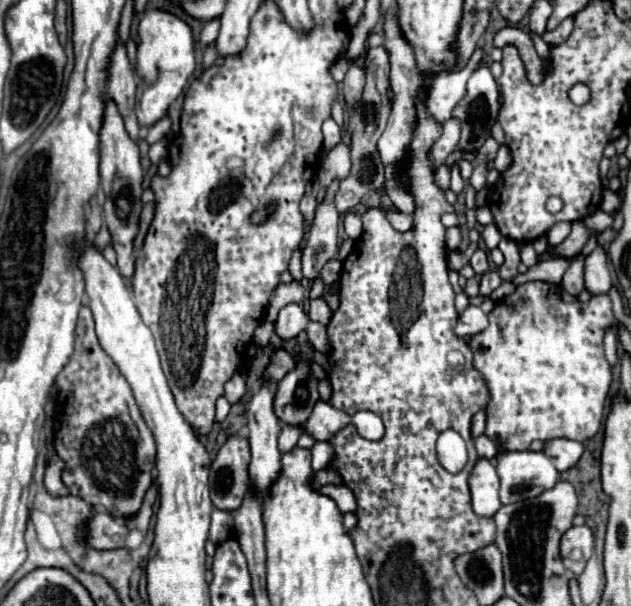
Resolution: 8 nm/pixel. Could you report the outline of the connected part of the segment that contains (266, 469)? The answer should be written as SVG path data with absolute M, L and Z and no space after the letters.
M275 349L271 353L269 365L265 369L263 375L263 383L261 389L253 395L249 407L247 407L247 425L249 425L249 445L251 445L251 463L249 463L249 477L255 479L255 487L259 487L259 491L267 489L277 477L279 477L279 467L281 467L281 451L277 447L277 437L281 431L281 419L275 415L273 411L273 397L277 391L277 383L283 379L283 375L287 371L291 371L293 367L293 357L285 351L285 349Z

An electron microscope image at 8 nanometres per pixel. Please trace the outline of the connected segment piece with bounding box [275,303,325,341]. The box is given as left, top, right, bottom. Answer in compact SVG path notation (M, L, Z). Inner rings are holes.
M289 303L279 311L279 317L275 321L275 331L283 341L297 337L305 329L325 329L325 325L311 321L309 315L297 303Z

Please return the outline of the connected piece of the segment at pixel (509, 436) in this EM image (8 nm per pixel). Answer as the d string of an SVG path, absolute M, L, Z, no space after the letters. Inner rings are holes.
M529 281L517 287L517 291L509 297L503 297L501 301L497 301L495 309L489 313L489 327L485 331L481 331L479 335L471 337L469 345L473 349L473 357L475 357L475 367L479 367L481 375L487 379L487 387L491 391L491 401L487 405L487 429L485 435L495 441L495 445L499 447L499 451L525 451L529 447L529 443L533 439L555 439L555 437L565 437L565 439L579 439L585 441L589 437L593 437L599 427L601 427L601 417L603 417L603 407L609 395L609 385L611 385L611 365L605 359L603 353L603 333L607 327L613 327L615 317L611 311L611 299L609 295L593 295L587 303L583 301L573 301L573 303L565 303L561 301L561 295L557 291L555 285L551 283L543 283L543 281Z

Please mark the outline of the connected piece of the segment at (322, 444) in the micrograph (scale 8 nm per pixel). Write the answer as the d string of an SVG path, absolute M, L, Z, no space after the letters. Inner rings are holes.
M317 441L313 445L311 453L313 453L313 469L315 471L325 469L333 461L333 457L335 457L335 449L333 449L333 445L329 441Z

